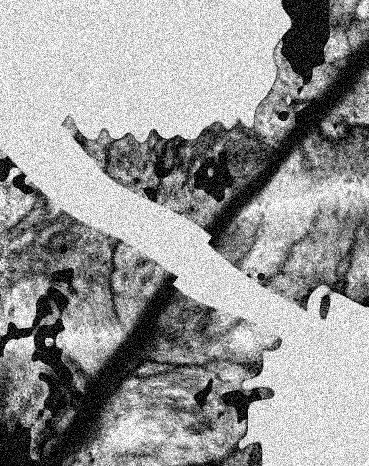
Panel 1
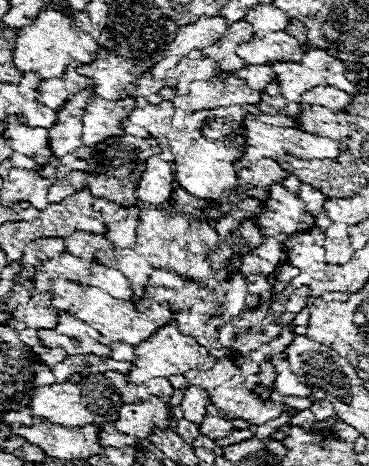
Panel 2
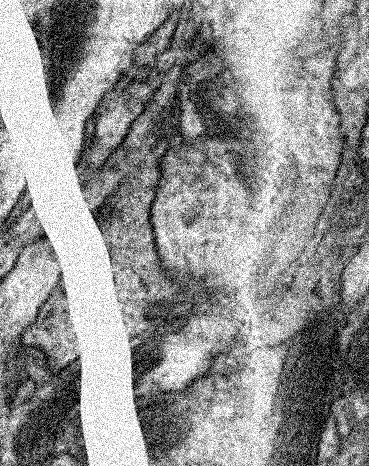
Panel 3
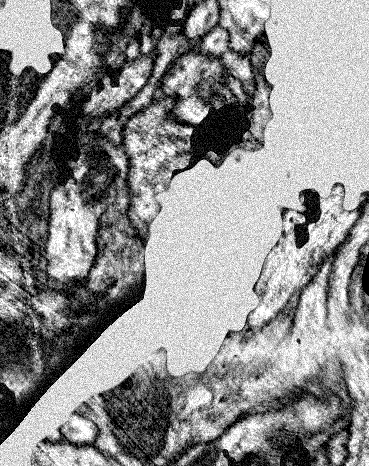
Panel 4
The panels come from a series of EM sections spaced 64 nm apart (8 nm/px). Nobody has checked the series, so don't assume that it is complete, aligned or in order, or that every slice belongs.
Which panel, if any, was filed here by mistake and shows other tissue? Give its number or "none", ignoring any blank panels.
2

